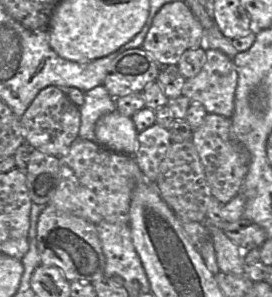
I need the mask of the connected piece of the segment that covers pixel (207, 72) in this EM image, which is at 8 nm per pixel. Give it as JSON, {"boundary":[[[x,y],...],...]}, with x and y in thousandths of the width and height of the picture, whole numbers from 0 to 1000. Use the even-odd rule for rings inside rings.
{"boundary":[[[757,165],[757,205],[739,239],[684,266],[669,320],[702,343],[739,347],[765,380],[849,397],[860,377],[864,310],[875,286],[875,242],[860,205],[801,165]]]}

